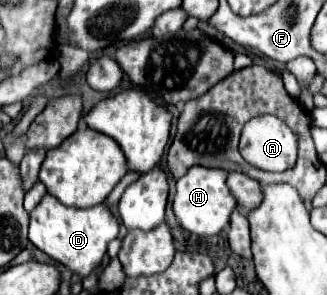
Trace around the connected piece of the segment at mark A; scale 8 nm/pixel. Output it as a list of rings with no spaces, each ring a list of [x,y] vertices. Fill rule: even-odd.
[[[276,116],[252,118],[240,138],[240,154],[244,160],[266,172],[284,172],[294,166],[298,138]]]

